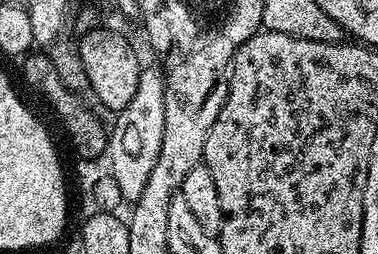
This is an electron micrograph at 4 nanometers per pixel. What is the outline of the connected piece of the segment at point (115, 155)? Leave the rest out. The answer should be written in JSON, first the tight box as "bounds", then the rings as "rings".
{"bounds":[106,67,166,202],"rings":[[[145,67],[138,78],[138,90],[125,108],[115,113],[116,125],[112,128],[112,137],[106,140],[106,156],[112,159],[110,175],[118,182],[125,202],[135,202],[146,190],[146,178],[158,162],[162,150],[162,130],[166,126],[166,106],[164,105],[164,73],[159,67]]]}

